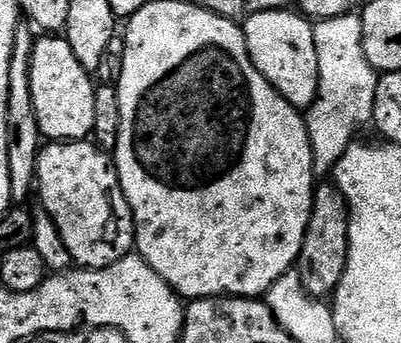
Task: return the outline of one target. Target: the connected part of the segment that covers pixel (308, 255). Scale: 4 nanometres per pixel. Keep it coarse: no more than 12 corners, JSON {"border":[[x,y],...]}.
{"border":[[335,182],[317,186],[298,274],[313,297],[346,273],[348,202]]}

